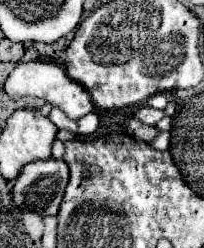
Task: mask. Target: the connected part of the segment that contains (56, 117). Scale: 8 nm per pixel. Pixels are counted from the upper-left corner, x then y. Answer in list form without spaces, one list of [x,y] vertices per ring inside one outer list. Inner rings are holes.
[[[53,108],[51,114],[49,114],[49,118],[51,118],[51,122],[53,122],[59,130],[69,130],[69,132],[73,132],[73,120],[67,118],[59,108]]]

